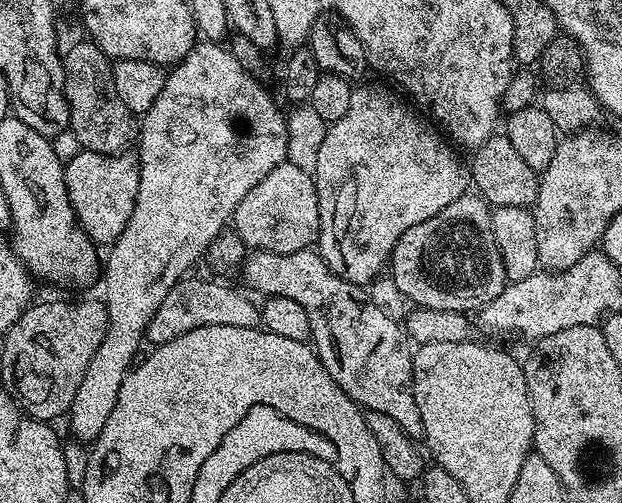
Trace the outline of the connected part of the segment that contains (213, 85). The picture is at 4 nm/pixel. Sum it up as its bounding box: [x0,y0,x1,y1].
[68,41,288,445]

